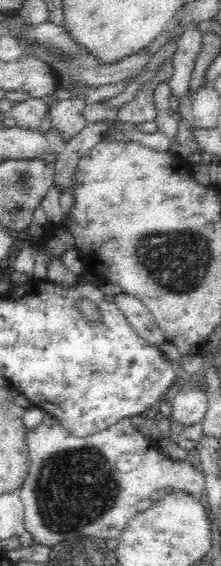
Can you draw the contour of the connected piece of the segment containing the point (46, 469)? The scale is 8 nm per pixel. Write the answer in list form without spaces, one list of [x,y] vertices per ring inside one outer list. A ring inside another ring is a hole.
[[[46,413],[37,427],[26,432],[26,448],[28,449],[29,470],[27,479],[23,481],[21,489],[19,489],[20,497],[24,504],[24,531],[27,531],[29,535],[31,535],[31,538],[35,540],[35,544],[49,546],[50,549],[65,540],[75,540],[79,537],[87,537],[89,535],[101,537],[105,541],[109,539],[118,540],[119,537],[121,537],[125,524],[137,515],[137,504],[144,499],[148,499],[156,490],[172,487],[173,491],[189,493],[189,496],[192,496],[195,501],[201,501],[204,496],[205,479],[201,470],[195,468],[189,460],[175,461],[163,455],[163,453],[154,446],[154,441],[144,436],[138,426],[133,425],[131,418],[123,418],[117,423],[106,427],[104,430],[92,433],[87,437],[77,437],[75,434],[65,429],[56,418]]]

